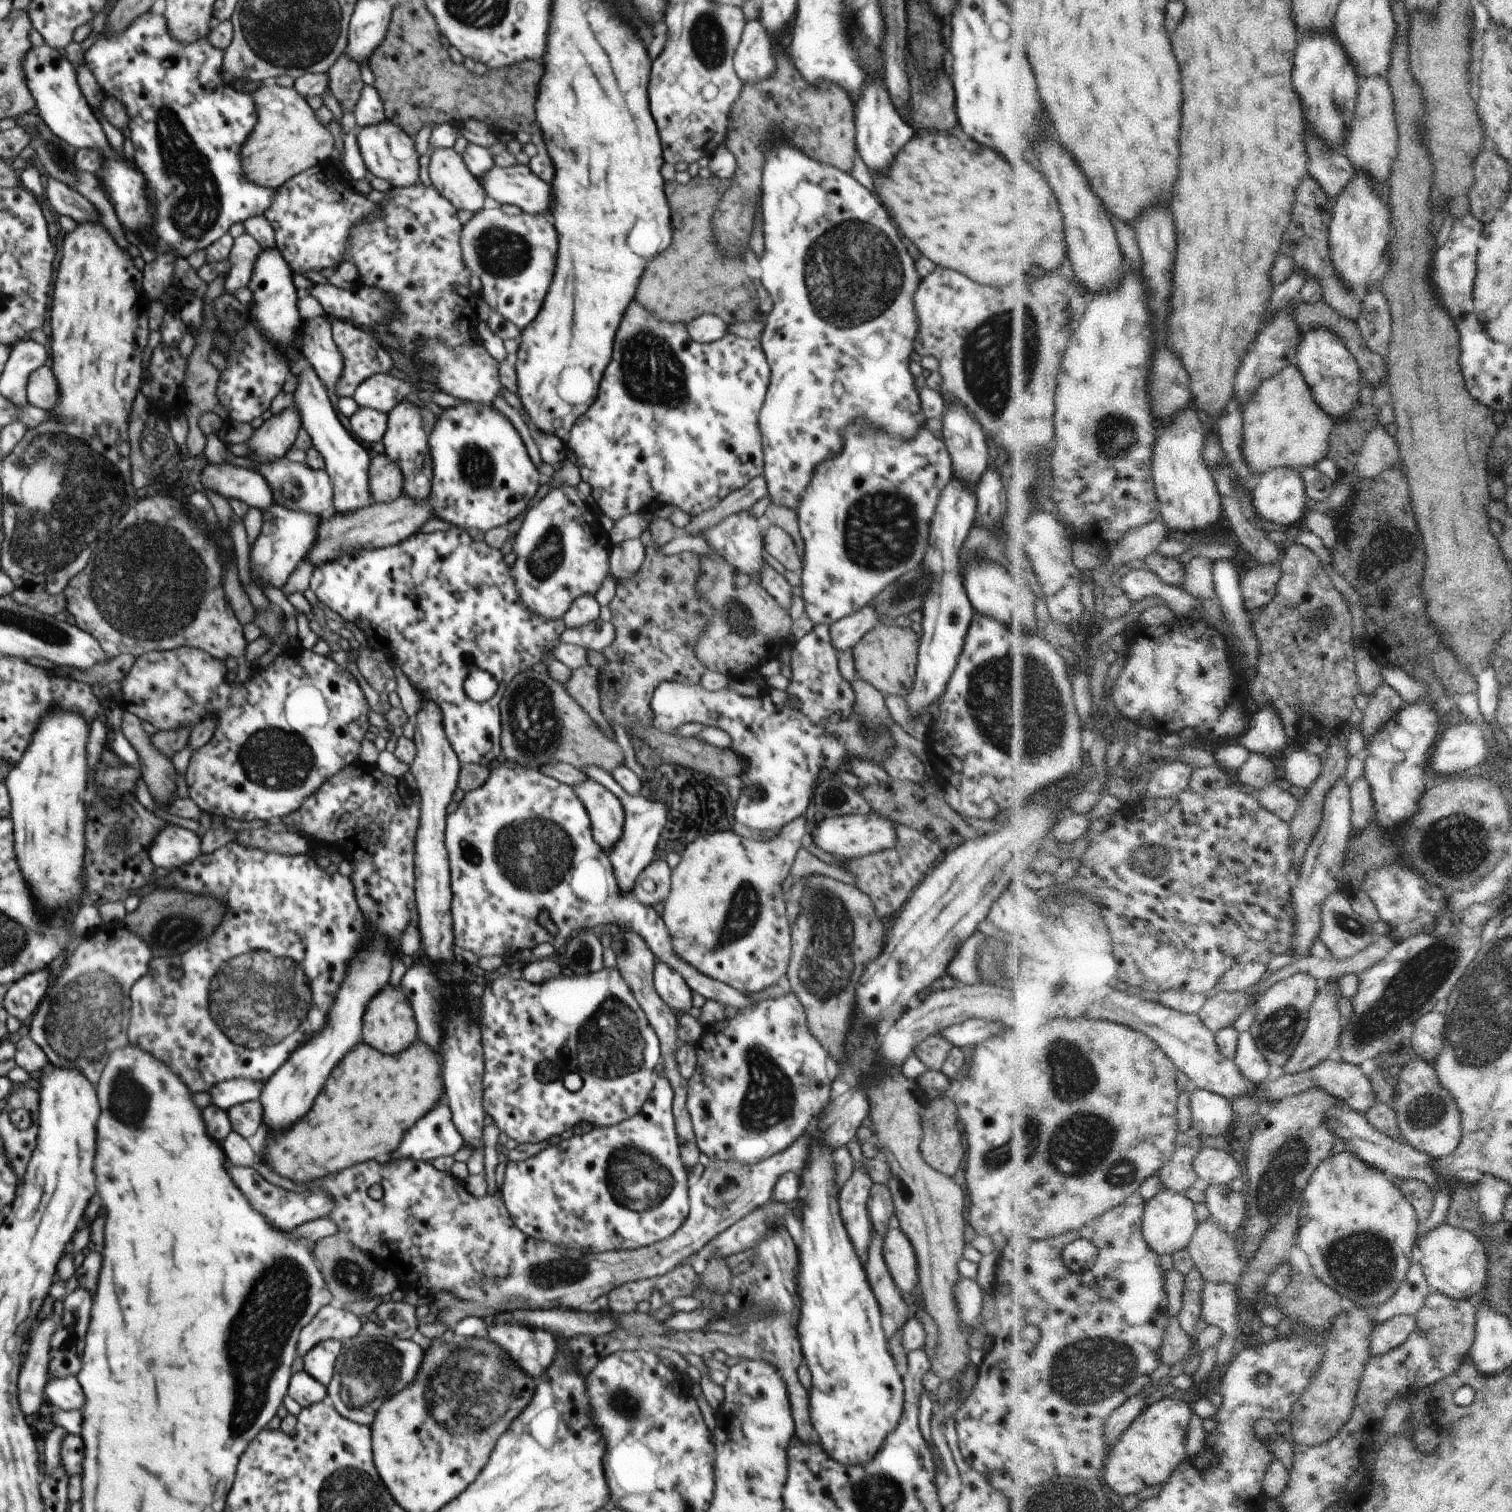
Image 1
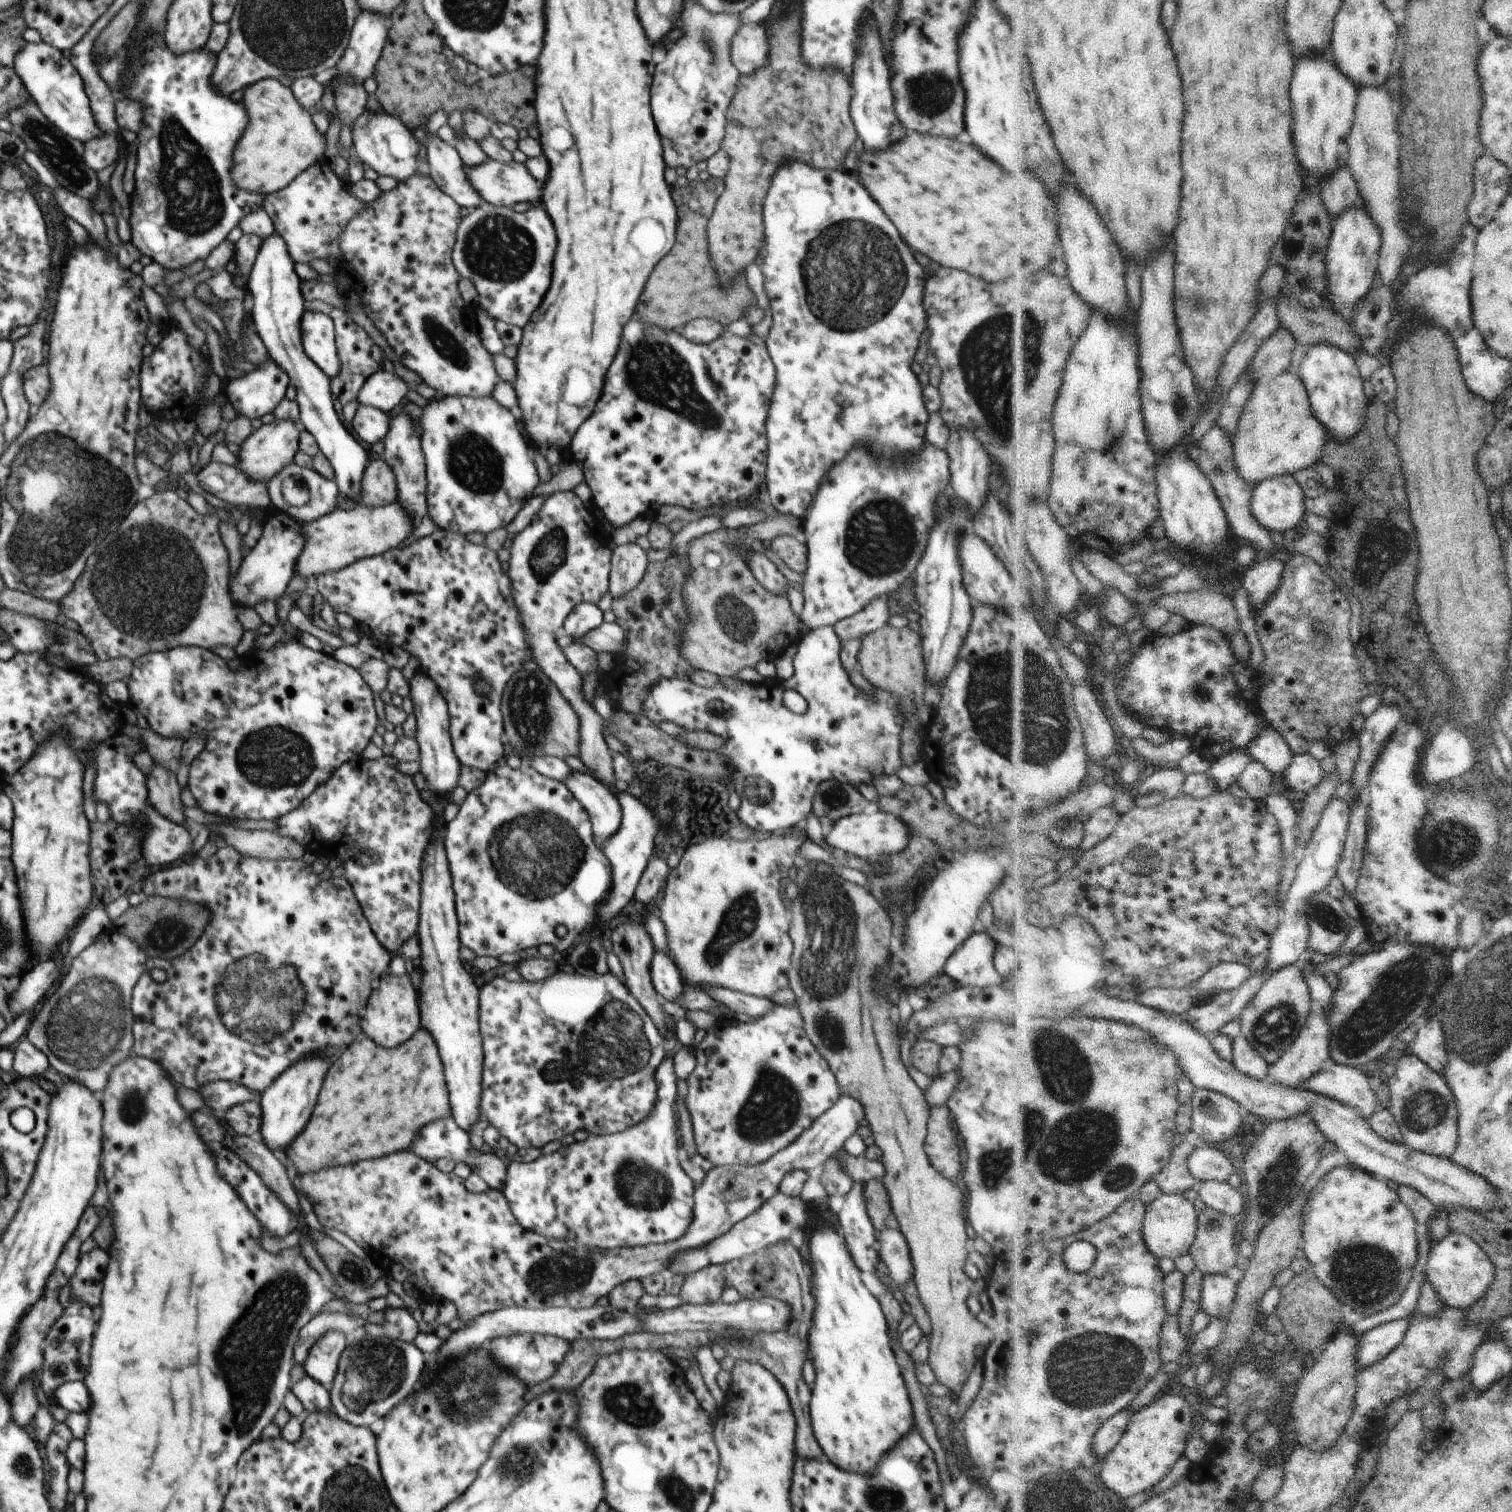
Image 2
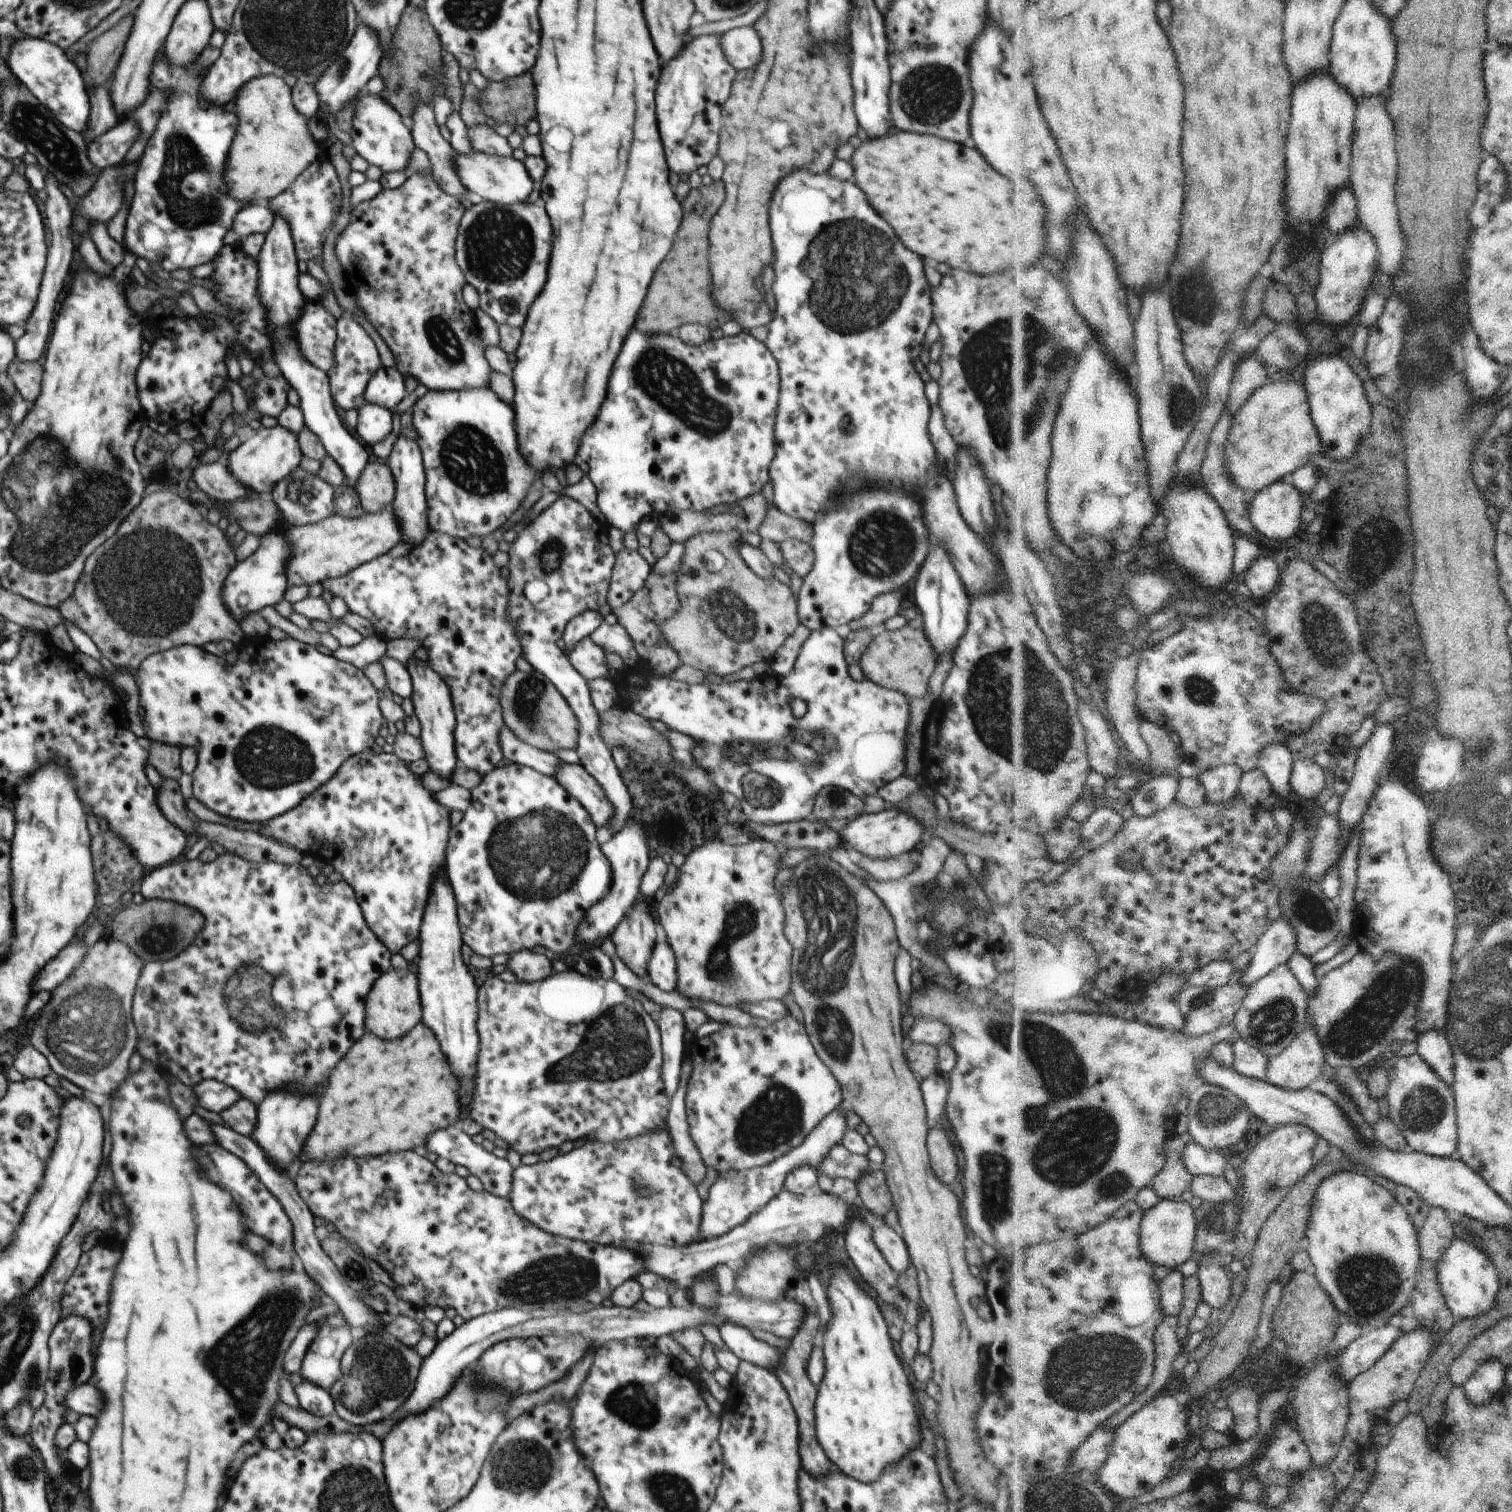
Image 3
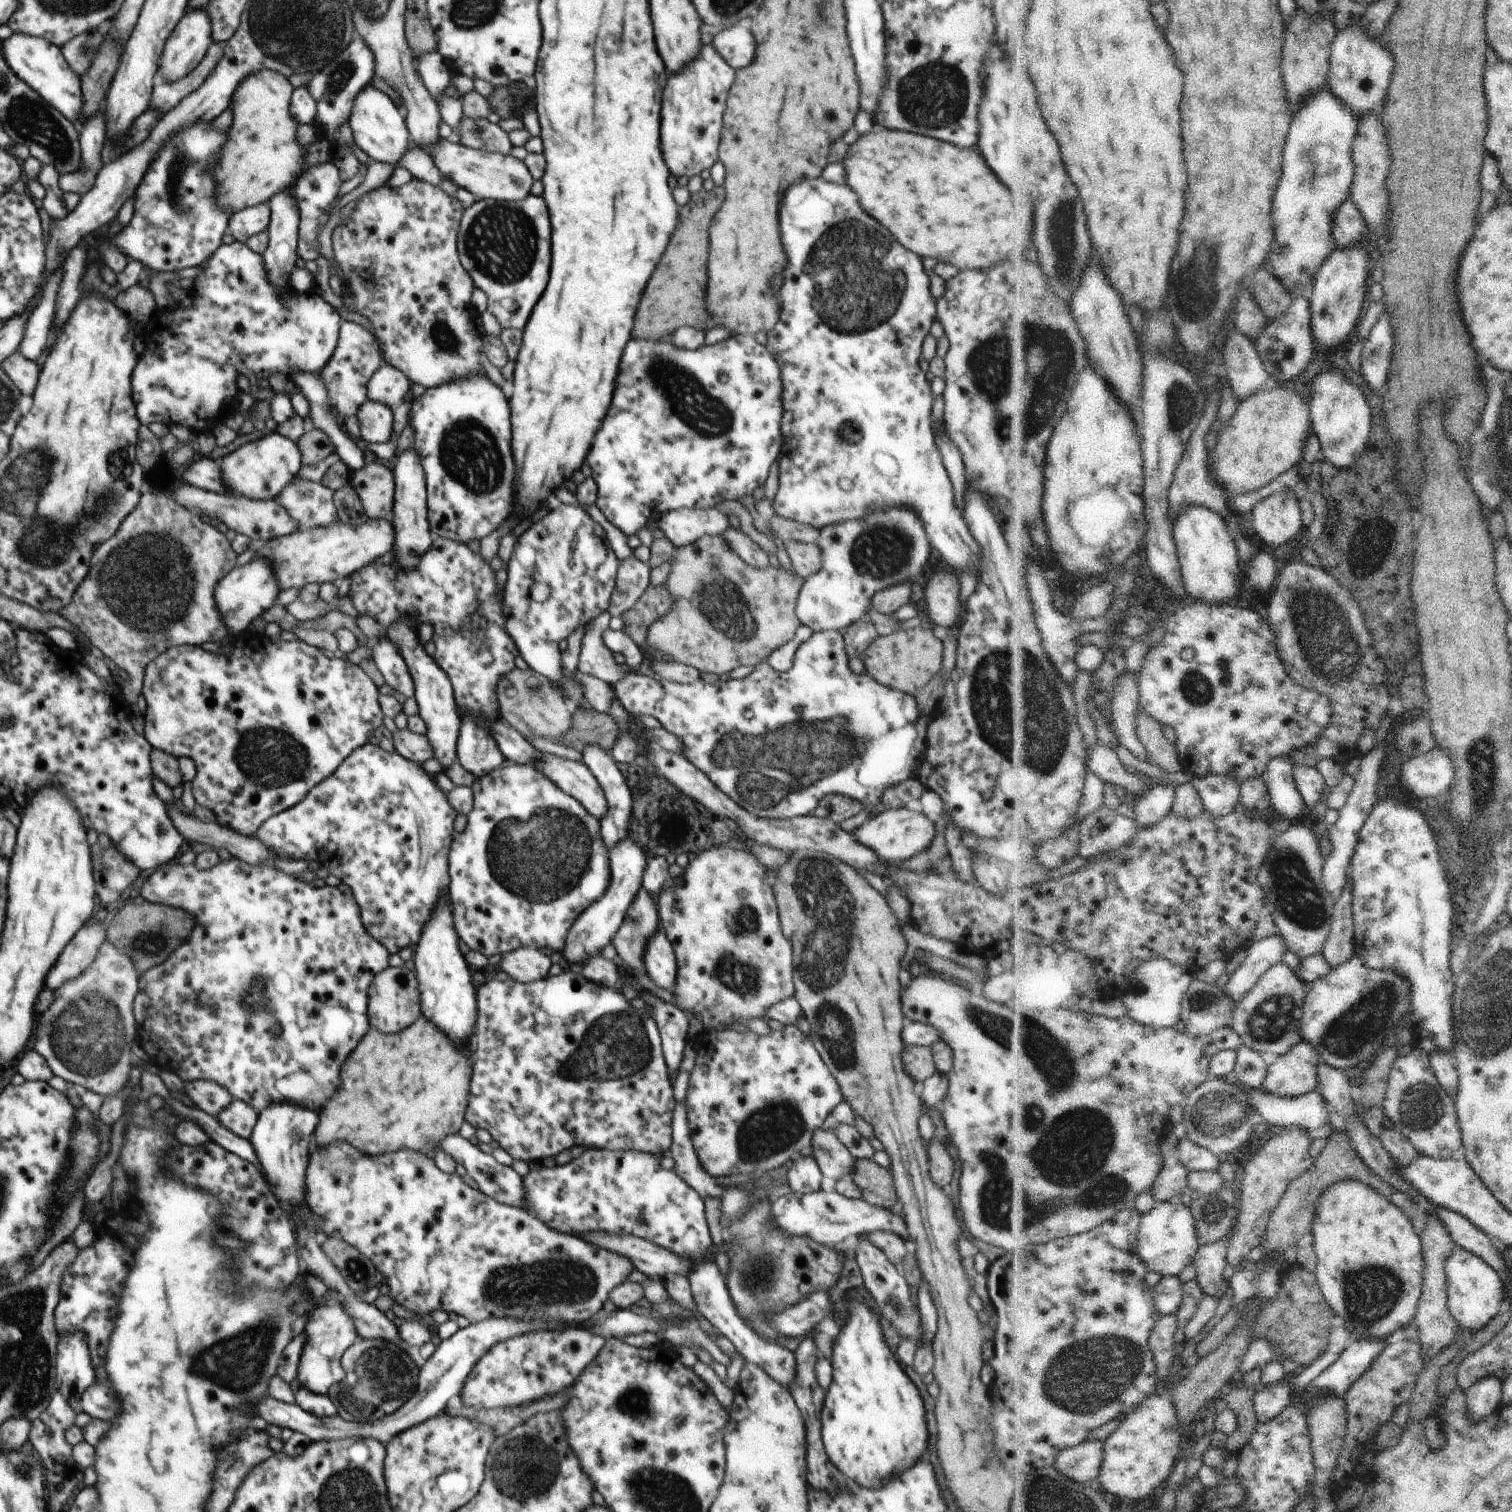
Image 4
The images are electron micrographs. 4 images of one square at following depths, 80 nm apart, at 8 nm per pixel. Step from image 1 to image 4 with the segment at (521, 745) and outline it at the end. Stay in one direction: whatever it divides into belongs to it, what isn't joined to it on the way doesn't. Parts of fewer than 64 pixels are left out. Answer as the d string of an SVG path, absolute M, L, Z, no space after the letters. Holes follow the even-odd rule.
M514 667L507 674L499 678L497 687L497 699L499 704L499 718L508 723L512 728L515 728L524 736L525 739L530 740L531 736L542 736L552 741L559 742L560 736L564 734L572 724L572 706L565 700L561 692L550 682L545 676L532 671L530 668L523 671Z

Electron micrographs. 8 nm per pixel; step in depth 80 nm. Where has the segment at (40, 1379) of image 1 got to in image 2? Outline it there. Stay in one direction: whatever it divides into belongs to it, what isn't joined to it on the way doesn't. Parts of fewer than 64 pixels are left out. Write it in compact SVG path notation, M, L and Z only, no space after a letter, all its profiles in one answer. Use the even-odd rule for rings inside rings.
M30 1377L26 1378L20 1386L18 1386L18 1390L16 1390L16 1394L9 1398L11 1401L11 1417L14 1423L17 1425L20 1424L20 1428L26 1428L32 1419L35 1417L35 1414L38 1410L41 1410L37 1394L34 1392L35 1386L39 1385L40 1379Z

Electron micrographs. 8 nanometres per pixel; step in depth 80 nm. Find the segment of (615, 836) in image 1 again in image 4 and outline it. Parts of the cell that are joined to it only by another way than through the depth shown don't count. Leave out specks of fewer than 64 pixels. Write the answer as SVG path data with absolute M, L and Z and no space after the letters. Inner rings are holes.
M542 753L533 767L548 777L562 792L573 796L597 819L606 814L608 803L600 783L582 761Z

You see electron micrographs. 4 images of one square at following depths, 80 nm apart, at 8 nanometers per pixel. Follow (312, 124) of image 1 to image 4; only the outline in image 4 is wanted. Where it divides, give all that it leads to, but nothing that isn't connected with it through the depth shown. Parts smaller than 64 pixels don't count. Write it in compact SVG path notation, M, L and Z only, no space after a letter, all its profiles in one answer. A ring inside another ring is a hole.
M262 69L248 75L234 91L229 109L232 111L232 124L227 130L227 139L219 152L219 159L211 170L215 181L215 204L232 214L239 210L266 203L277 192L290 188L300 176L305 163L305 144L296 140L300 124L291 117L291 98L294 92L288 77L279 72Z

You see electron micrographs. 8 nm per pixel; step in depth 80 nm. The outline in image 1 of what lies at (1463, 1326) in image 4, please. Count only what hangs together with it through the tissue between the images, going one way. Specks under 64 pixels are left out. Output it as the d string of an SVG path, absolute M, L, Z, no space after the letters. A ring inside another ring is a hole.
M1444 1224L1430 1232L1424 1239L1420 1238L1417 1257L1420 1258L1425 1268L1426 1276L1432 1289L1438 1293L1444 1293L1457 1301L1473 1300L1473 1297L1486 1286L1490 1270L1490 1258L1483 1242L1474 1237L1468 1230L1456 1228L1455 1226Z

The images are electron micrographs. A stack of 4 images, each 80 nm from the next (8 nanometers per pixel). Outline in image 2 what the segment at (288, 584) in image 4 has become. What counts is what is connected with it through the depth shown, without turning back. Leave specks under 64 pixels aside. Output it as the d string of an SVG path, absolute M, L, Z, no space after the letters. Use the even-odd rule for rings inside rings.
M398 502L376 508L366 507L362 503L359 505L349 511L336 508L331 513L301 526L305 543L295 562L296 575L307 579L338 572L360 559L396 549L414 530L414 520Z

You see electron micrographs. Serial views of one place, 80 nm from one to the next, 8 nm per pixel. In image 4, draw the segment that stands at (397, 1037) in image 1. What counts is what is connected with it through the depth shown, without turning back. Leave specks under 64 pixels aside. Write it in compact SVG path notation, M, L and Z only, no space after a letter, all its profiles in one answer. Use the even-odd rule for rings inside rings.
M405 966L388 967L374 975L367 990L369 1023L386 1034L396 1034L408 1028L420 1016L421 996L415 972Z

